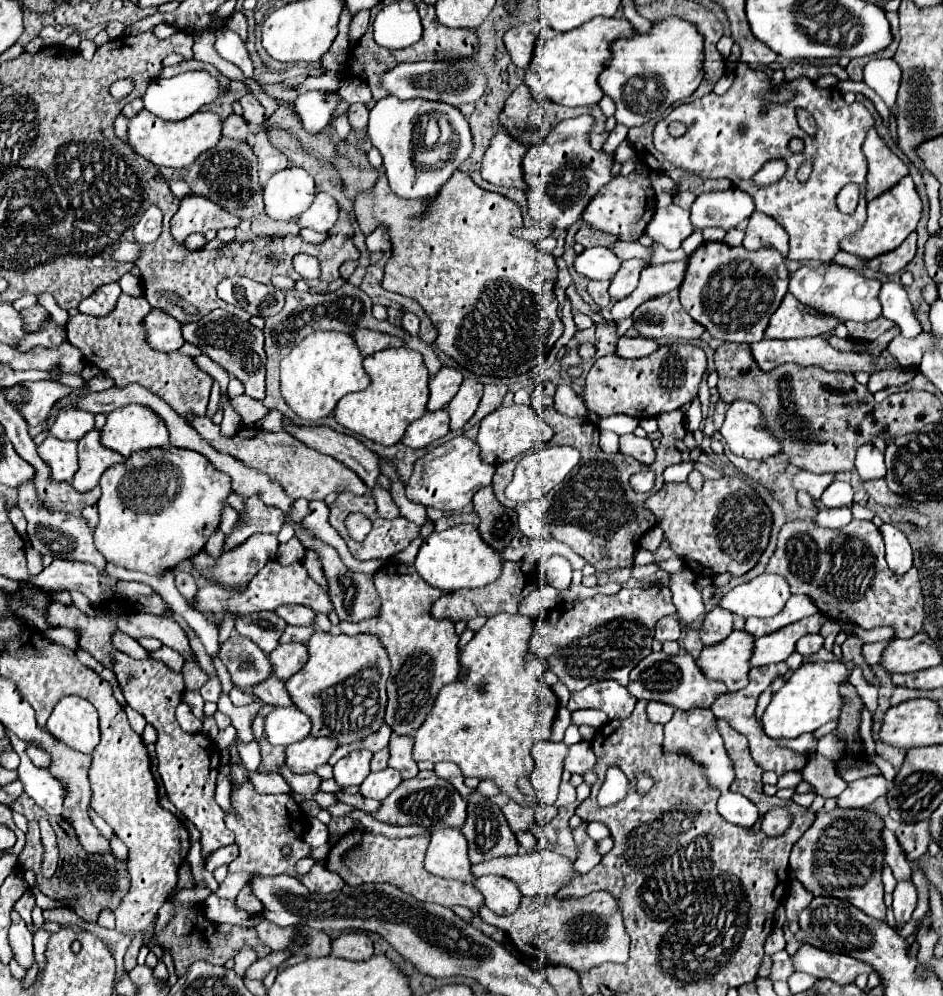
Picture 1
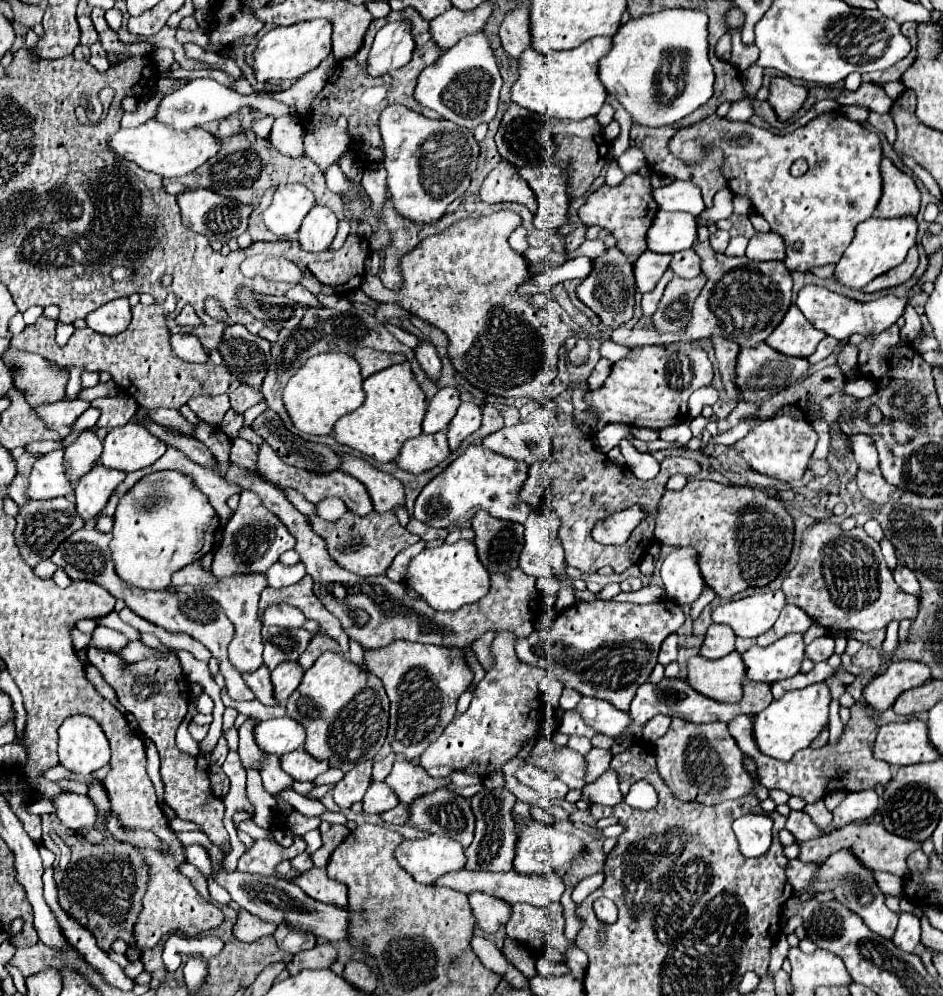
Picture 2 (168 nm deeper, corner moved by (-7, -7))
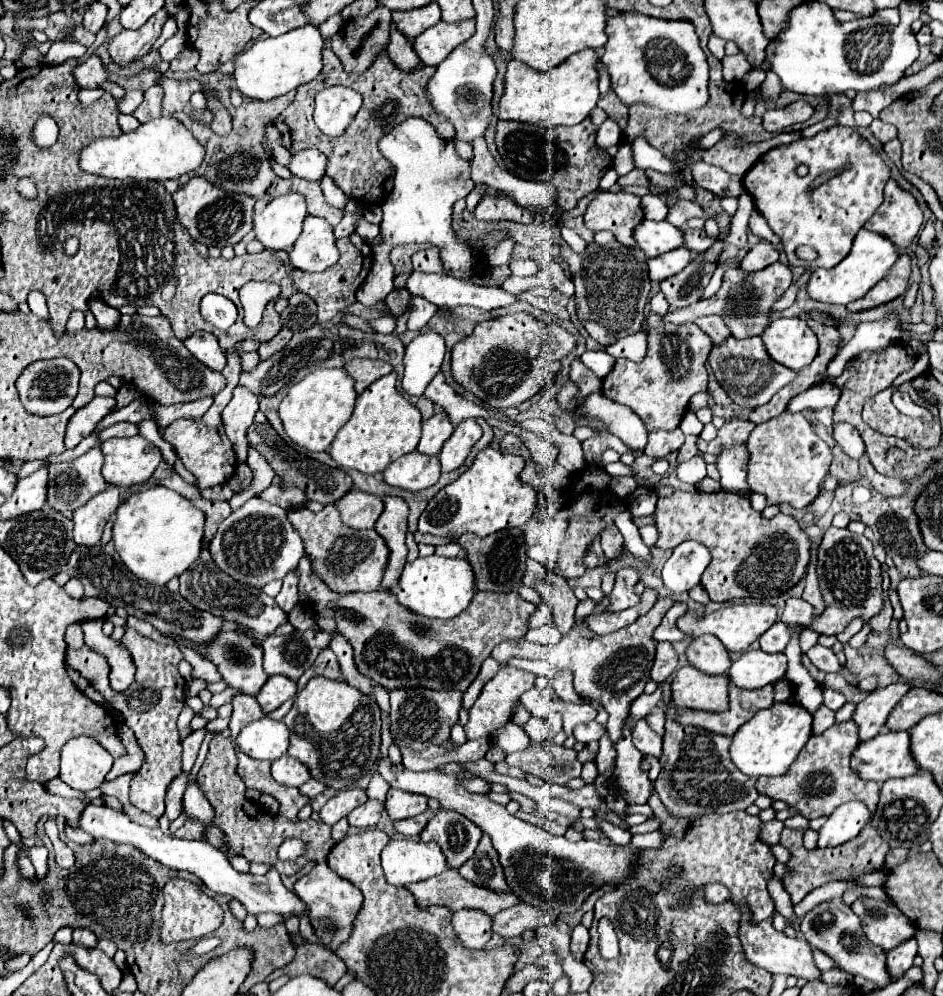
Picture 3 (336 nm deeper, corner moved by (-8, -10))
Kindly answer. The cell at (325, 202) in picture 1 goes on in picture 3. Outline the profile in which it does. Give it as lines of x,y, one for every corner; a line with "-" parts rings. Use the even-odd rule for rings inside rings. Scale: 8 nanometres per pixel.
307,216
303,222
303,232
293,246
289,260
303,272
323,272
333,266
339,260
333,226
323,218

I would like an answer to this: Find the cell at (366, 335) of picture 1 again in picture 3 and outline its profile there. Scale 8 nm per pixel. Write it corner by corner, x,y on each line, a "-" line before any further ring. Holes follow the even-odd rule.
349,360
345,366
345,372
355,380
355,392
361,394
369,384
373,384
375,380
379,380
381,376
389,374
393,368
387,362
379,362
379,360

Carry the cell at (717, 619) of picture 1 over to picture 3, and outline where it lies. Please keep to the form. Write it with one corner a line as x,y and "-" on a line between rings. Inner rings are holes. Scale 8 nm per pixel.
699,636
685,650
687,662
705,674
725,674
731,666
729,652
715,636

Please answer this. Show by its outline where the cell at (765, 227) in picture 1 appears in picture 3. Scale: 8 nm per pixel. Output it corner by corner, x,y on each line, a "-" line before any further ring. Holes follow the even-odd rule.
759,242
745,254
745,258
741,260
741,268
745,272
757,272
757,270
763,270
777,260
779,260
779,252
773,248
773,244

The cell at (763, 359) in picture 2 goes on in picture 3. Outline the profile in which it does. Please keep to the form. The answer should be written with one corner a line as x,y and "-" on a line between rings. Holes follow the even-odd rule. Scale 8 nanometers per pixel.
731,336
727,342
713,346
707,360
711,364
711,370
715,372
717,382
729,394
729,398
737,406
749,408
749,410
767,404
773,398
773,394
777,394
785,384
789,384
795,378
793,370
771,360
759,336
751,336
745,340
737,340
735,336

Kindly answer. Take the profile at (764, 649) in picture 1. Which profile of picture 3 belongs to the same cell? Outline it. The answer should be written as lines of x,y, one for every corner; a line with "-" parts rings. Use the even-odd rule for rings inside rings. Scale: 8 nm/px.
747,650
735,660
727,676
731,684
743,690
757,690
767,684
773,684
787,672
787,658
785,654
767,654
763,650

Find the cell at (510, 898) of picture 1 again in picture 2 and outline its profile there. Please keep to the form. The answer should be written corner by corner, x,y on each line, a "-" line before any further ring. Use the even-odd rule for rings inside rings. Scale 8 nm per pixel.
470,893
470,905
474,911
474,917
478,925
484,929
484,933
498,931
500,925
504,925
510,919
510,905
506,901
500,901
498,897
490,897
486,893

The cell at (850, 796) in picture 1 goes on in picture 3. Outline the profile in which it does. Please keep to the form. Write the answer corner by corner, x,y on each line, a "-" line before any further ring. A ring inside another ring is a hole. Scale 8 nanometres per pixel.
863,802
841,804
819,830
817,848
839,846
857,838
867,820
869,820
869,810
865,808

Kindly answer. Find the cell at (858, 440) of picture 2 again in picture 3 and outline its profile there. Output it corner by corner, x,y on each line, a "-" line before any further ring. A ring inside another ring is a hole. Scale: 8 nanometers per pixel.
833,422
833,438
851,458
861,458
865,454
865,444
853,424

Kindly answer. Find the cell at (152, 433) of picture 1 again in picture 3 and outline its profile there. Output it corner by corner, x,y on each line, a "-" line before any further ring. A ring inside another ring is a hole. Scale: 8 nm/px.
143,436
105,440
101,452
105,456
103,478
107,484
119,488
143,484
161,462
159,448

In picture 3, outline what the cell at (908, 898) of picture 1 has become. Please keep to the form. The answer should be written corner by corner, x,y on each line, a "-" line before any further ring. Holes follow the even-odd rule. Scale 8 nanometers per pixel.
907,940
901,946
887,952
887,972
891,980
899,980
907,968
913,966
913,958
917,956
917,940

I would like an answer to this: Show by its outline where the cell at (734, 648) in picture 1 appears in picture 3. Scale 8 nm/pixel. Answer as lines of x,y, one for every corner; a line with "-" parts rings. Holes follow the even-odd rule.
683,666
671,682
671,706
675,710
707,710
723,712
729,708
729,678
709,676
697,668

